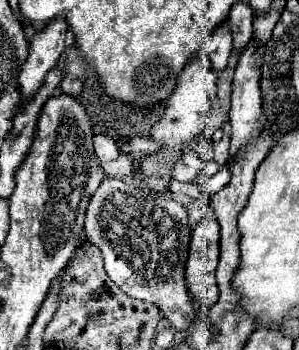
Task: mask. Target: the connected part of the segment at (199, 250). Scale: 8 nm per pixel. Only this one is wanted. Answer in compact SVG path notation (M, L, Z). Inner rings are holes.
M215 217L203 219L191 233L189 263L187 263L187 289L195 305L209 307L219 297L215 271L219 261L219 223Z

